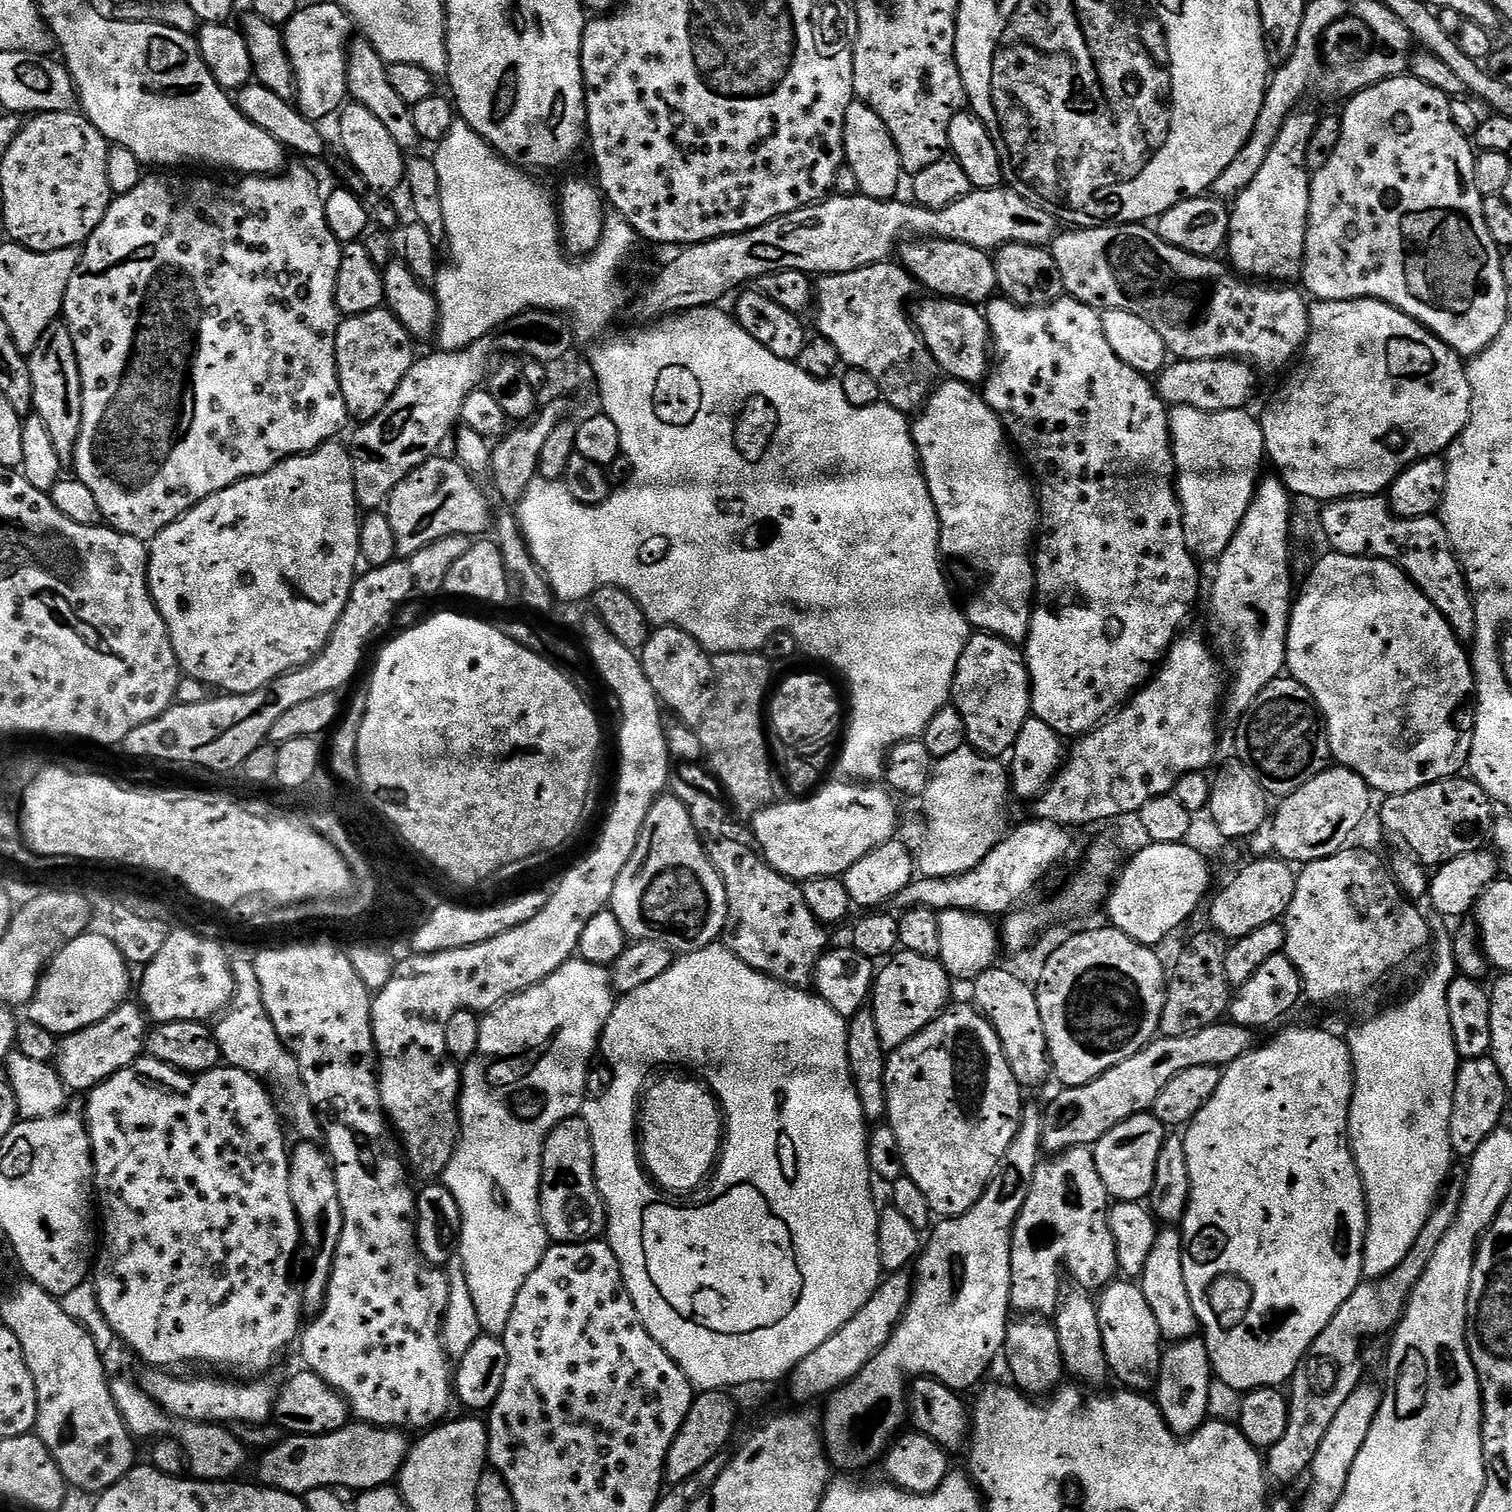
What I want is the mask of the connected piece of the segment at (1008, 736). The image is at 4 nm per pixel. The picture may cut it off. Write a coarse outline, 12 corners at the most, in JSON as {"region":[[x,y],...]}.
{"region":[[969,635],[951,703],[967,743],[1011,753],[1029,723],[1021,649]]}

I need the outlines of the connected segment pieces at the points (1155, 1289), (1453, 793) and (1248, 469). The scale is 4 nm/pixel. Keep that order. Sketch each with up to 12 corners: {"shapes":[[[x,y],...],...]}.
{"shapes":[[[1160,1228],[1138,1278],[1165,1341],[1190,1340],[1198,1321],[1184,1237]],[[1460,774],[1383,802],[1425,866],[1489,843],[1497,809]],[[1244,408],[1168,414],[1188,549],[1226,550],[1266,464]]]}

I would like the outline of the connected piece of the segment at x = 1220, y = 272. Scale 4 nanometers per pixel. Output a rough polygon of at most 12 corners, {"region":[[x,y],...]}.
{"region":[[1144,224],[1073,227],[1065,293],[1176,360],[1280,372],[1310,304]]}

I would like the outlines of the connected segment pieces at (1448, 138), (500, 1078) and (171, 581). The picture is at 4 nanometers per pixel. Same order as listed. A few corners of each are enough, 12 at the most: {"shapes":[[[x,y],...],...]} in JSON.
{"shapes":[[[1405,74],[1310,176],[1303,291],[1460,357],[1510,319],[1478,156]],[[609,969],[480,1021],[442,1182],[480,1330],[548,1253],[546,1138],[581,1115]],[[352,453],[291,456],[150,542],[184,676],[241,696],[328,645]]]}

